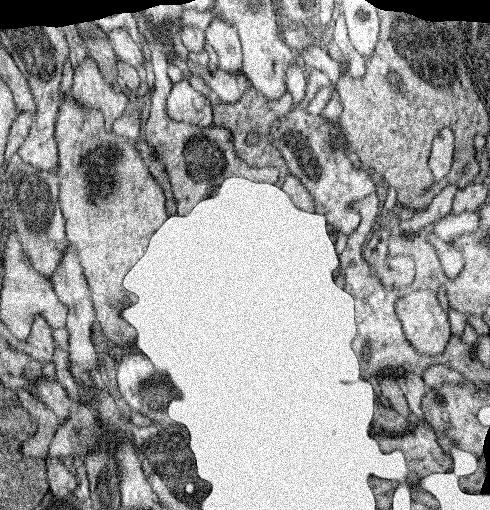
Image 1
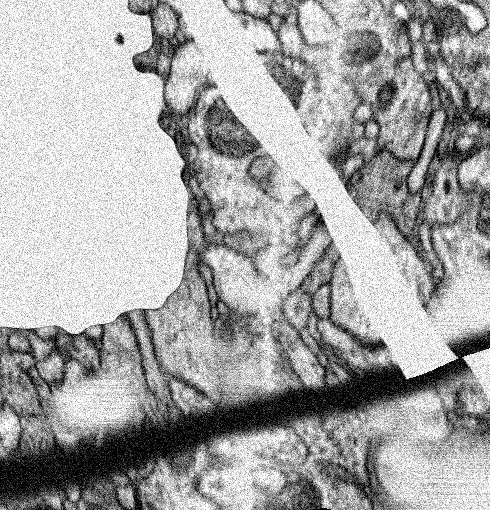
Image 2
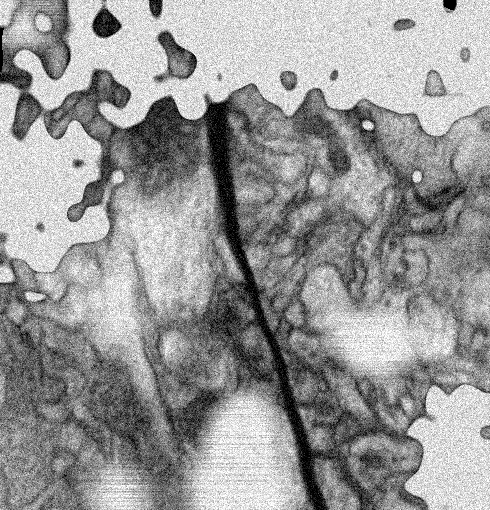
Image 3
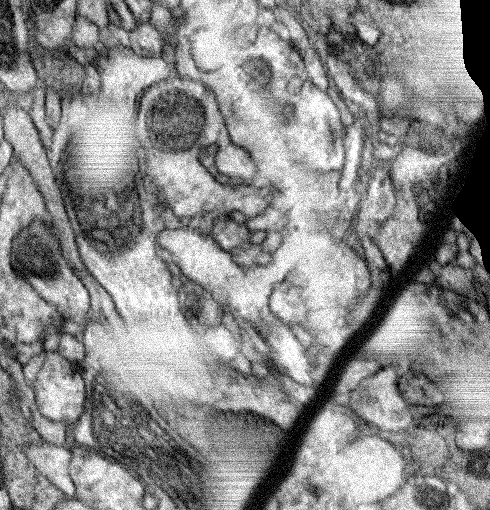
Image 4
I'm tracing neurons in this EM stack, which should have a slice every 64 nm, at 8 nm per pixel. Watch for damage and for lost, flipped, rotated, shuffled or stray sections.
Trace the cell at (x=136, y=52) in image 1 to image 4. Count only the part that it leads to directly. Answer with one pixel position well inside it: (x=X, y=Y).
(x=92, y=5)

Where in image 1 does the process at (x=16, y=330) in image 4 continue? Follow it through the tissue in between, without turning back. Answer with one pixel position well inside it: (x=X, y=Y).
(x=26, y=294)

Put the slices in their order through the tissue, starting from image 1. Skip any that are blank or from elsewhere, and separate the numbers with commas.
1, 3, 2, 4

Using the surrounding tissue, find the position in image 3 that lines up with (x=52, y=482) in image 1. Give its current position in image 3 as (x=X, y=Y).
(x=73, y=446)

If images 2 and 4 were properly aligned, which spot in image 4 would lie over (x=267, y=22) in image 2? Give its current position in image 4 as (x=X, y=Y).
(x=164, y=55)

